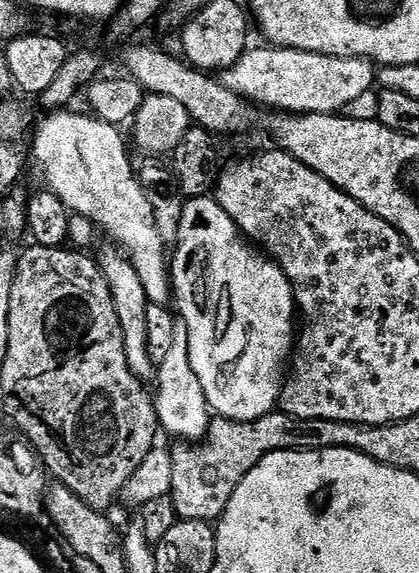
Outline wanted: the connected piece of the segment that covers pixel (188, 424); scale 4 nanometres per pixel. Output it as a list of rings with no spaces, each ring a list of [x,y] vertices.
[[[181,320],[175,321],[174,337],[171,349],[160,364],[156,366],[154,386],[155,408],[157,410],[159,427],[176,436],[175,439],[188,442],[198,442],[205,439],[210,428],[212,413],[204,390],[196,372],[192,370],[191,356],[188,354],[188,328]]]

